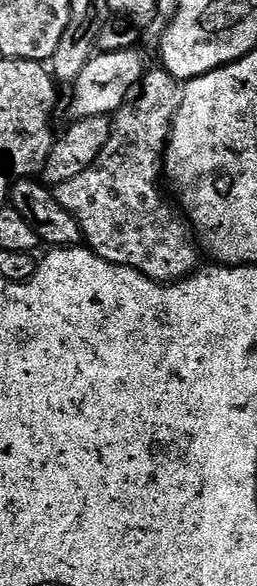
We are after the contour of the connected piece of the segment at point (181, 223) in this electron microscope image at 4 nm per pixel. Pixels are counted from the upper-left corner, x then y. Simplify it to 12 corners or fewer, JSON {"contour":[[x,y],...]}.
{"contour":[[146,69],[56,186],[84,245],[168,284],[203,254],[157,187],[179,82]]}

